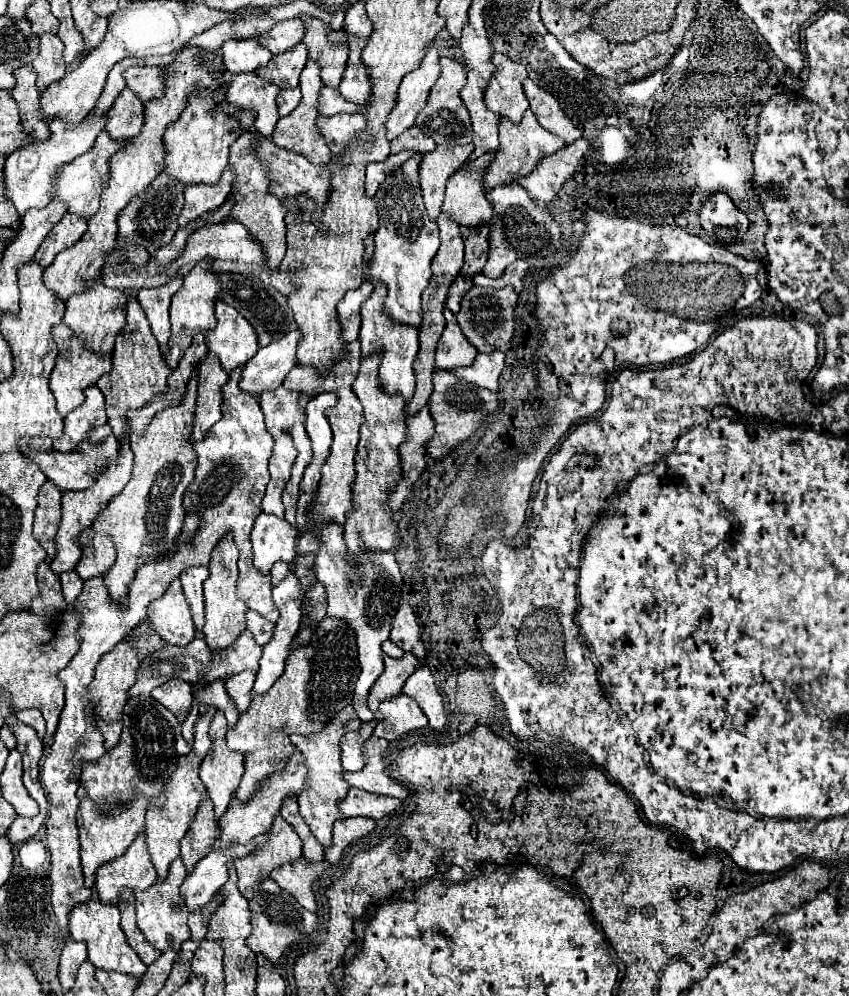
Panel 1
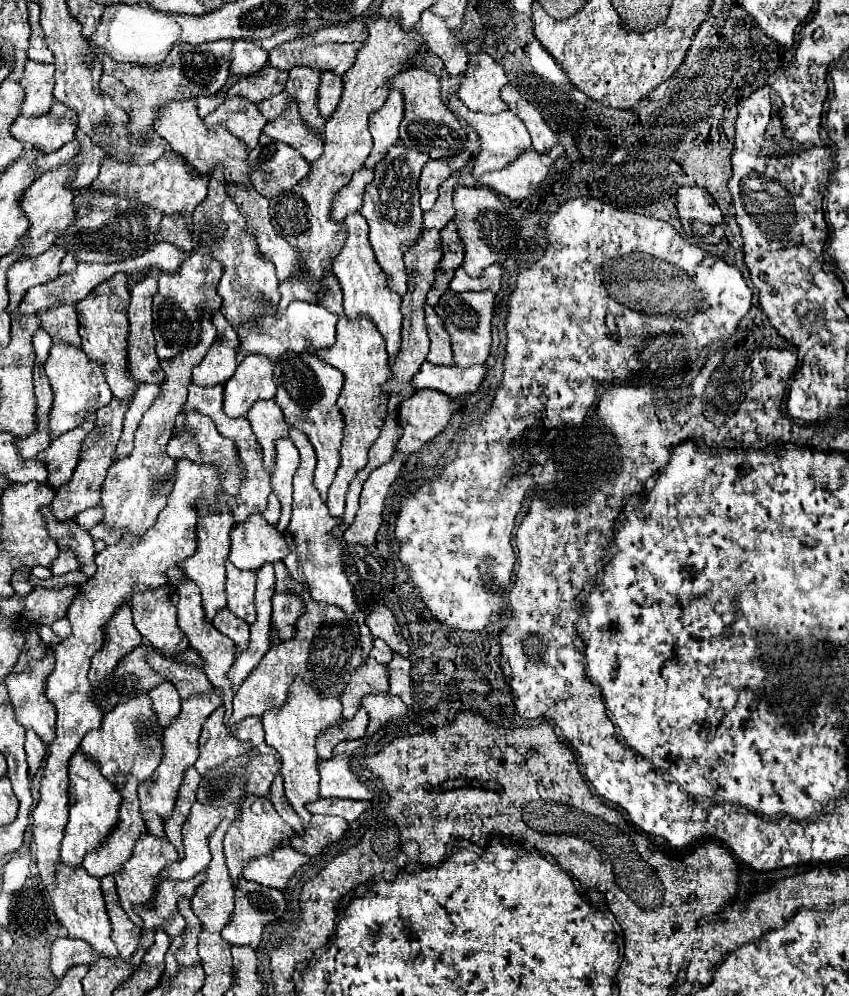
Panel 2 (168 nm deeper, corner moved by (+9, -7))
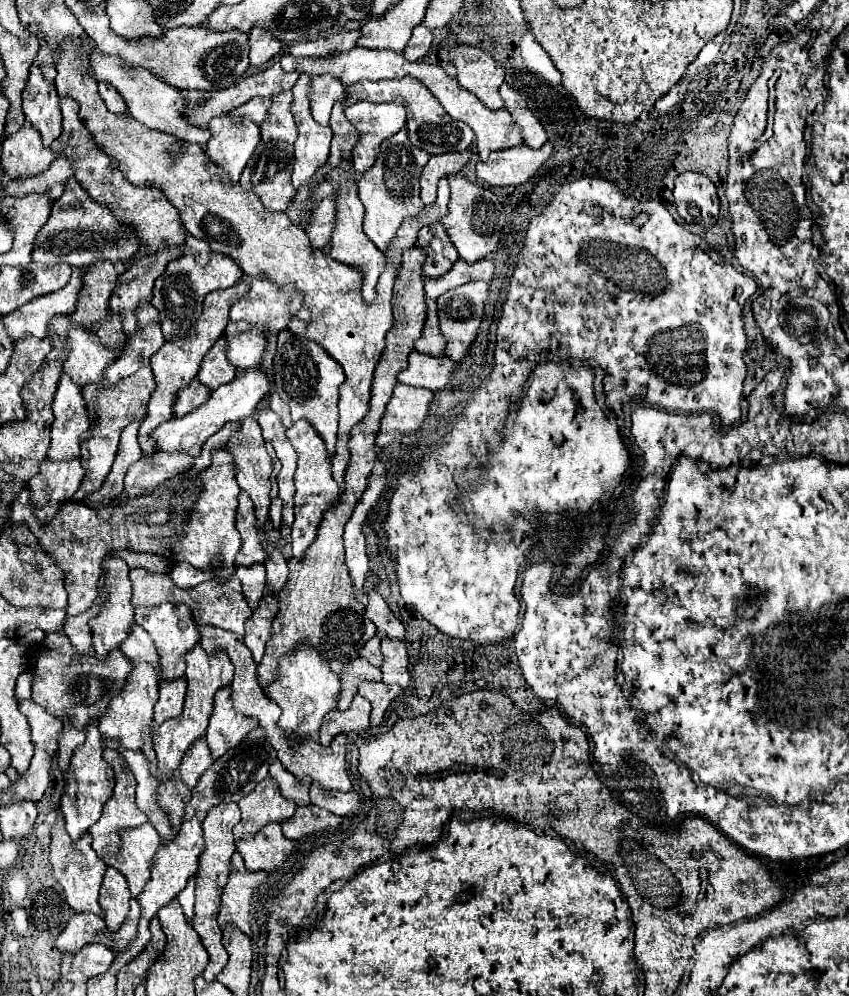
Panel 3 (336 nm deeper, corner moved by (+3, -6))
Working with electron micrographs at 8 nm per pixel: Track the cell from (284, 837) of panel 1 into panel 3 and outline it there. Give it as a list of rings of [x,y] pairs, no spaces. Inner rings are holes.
[[[272,777],[260,781],[248,797],[238,801],[238,807],[242,811],[242,819],[234,827],[236,839],[242,839],[244,835],[256,835],[268,823],[288,821],[296,811],[296,805],[280,795],[280,789]]]

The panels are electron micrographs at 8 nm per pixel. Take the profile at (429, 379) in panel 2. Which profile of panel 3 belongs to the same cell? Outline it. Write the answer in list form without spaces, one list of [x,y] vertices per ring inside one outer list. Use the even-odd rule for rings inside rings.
[[[418,351],[408,355],[408,367],[400,373],[398,381],[412,387],[426,387],[430,391],[448,389],[454,373],[460,369],[450,357],[430,357]]]

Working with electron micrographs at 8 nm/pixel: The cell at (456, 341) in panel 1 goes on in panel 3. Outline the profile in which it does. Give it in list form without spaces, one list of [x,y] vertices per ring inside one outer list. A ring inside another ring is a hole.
[[[426,299],[426,305],[428,305],[428,317],[426,317],[426,325],[424,325],[424,335],[422,335],[422,339],[418,339],[414,349],[418,353],[426,353],[426,355],[432,355],[432,357],[444,357],[446,339],[440,333],[436,301],[434,299]]]

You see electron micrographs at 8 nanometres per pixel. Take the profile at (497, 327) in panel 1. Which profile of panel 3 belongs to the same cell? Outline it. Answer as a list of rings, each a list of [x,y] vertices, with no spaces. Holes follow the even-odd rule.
[[[474,281],[470,285],[462,285],[458,289],[450,289],[444,295],[440,295],[436,299],[438,303],[438,317],[440,317],[440,331],[448,341],[446,347],[446,355],[454,361],[464,361],[470,353],[472,343],[476,341],[476,333],[478,327],[482,323],[482,315],[484,315],[484,303],[488,299],[488,291],[490,287],[484,281]]]

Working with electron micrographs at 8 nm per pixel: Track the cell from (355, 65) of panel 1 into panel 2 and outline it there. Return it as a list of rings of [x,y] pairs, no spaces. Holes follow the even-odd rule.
[[[322,72],[318,86],[318,108],[322,118],[330,118],[334,114],[340,94],[342,94],[342,78],[336,76],[334,72]]]

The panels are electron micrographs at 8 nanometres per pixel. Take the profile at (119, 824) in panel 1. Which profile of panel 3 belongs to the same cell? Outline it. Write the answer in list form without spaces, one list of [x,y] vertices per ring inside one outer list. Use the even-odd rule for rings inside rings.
[[[96,723],[88,727],[86,741],[74,751],[70,759],[70,769],[66,771],[66,789],[60,801],[60,811],[66,819],[66,831],[70,839],[76,843],[88,829],[100,819],[104,803],[112,797],[114,791],[114,779],[112,779],[112,767],[102,757],[102,735],[98,733]]]

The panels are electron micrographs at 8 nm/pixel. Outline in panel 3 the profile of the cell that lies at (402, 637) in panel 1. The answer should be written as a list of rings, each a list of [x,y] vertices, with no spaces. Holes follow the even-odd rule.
[[[376,591],[368,593],[366,617],[376,625],[378,633],[386,635],[388,639],[400,639],[400,641],[404,639],[404,625],[394,617],[382,595]]]

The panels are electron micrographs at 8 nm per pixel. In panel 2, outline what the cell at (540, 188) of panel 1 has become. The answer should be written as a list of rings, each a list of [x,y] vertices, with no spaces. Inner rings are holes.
[[[560,144],[552,146],[548,154],[526,150],[524,154],[520,154],[520,158],[516,158],[516,162],[510,162],[506,168],[482,174],[480,184],[504,194],[510,200],[524,200],[536,192],[550,166],[558,156],[562,156],[562,152],[564,148]]]

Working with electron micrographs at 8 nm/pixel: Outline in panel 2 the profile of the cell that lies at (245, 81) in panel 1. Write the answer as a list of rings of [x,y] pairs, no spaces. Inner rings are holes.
[[[236,96],[218,106],[214,114],[208,114],[204,118],[204,124],[224,126],[230,134],[236,134],[244,142],[244,146],[248,146],[248,150],[252,150],[258,144],[258,136],[266,126],[266,120],[252,102]]]

